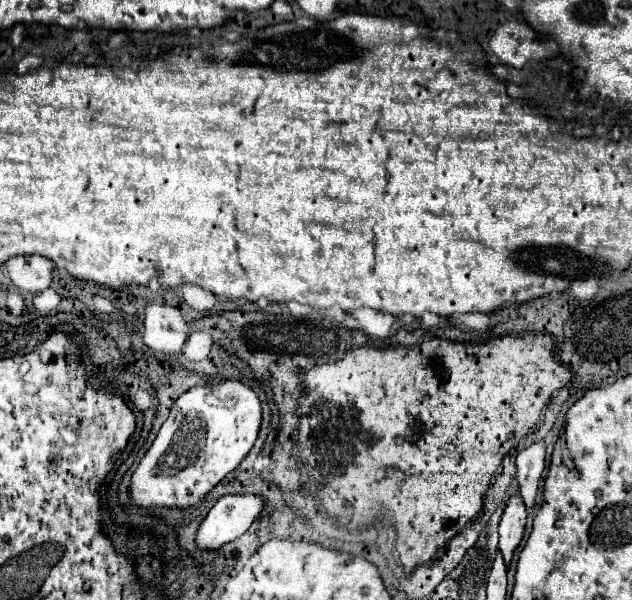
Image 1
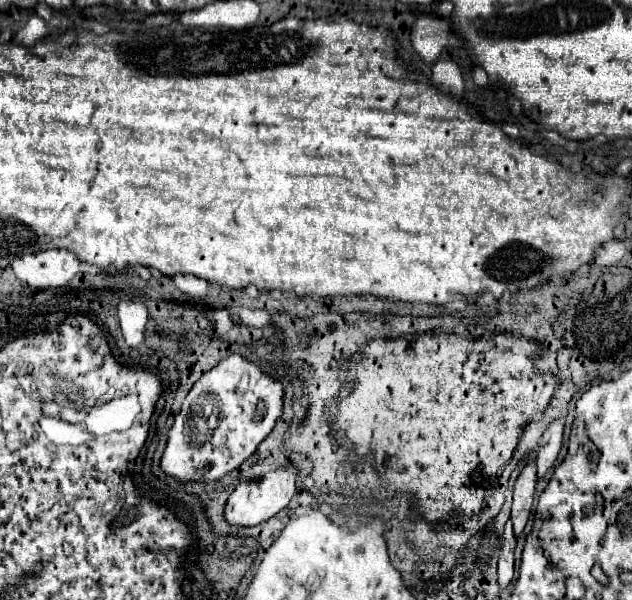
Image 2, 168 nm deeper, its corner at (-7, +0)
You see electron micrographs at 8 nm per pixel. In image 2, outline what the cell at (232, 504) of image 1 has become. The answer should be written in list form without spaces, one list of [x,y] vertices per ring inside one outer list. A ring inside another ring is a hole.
[[[292,466],[278,468],[262,476],[260,480],[252,482],[242,482],[236,486],[236,490],[230,494],[226,508],[224,508],[224,518],[230,526],[256,526],[260,522],[266,522],[268,518],[276,516],[282,508],[288,506],[296,492],[296,470]]]

